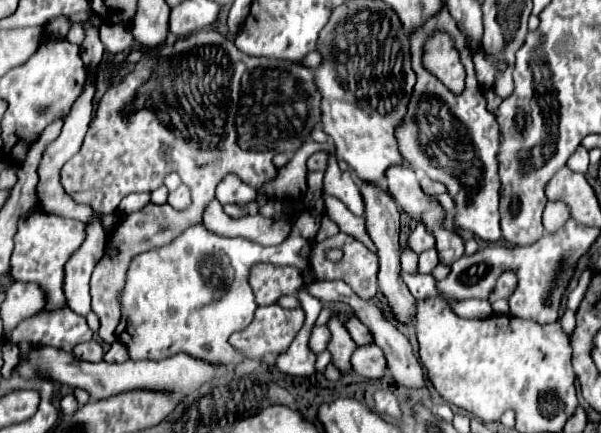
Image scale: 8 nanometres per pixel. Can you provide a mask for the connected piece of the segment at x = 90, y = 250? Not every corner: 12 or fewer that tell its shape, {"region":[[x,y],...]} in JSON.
{"region":[[101,214],[65,264],[63,292],[81,316],[91,310],[89,278],[107,240]]}

